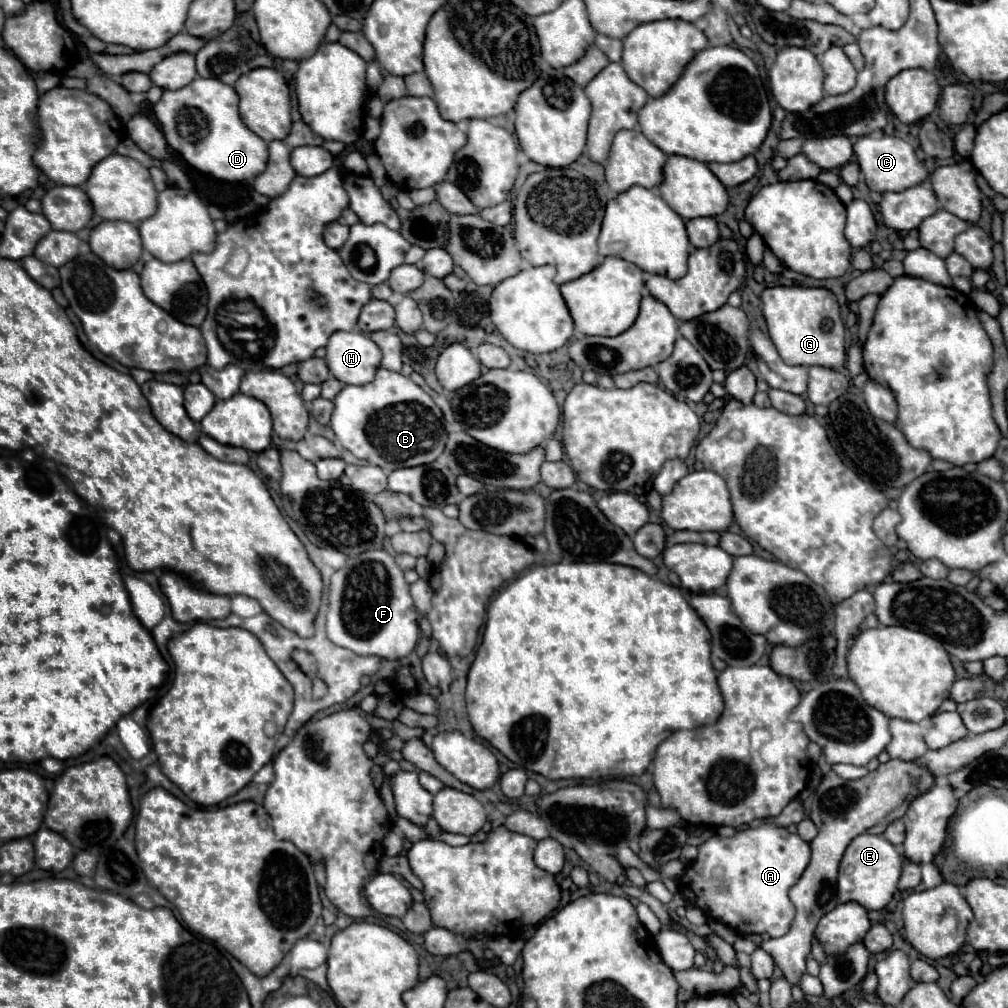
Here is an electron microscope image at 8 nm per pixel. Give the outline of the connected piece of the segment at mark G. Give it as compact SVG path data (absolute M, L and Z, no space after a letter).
M774 286L766 288L760 296L762 314L766 318L768 334L786 364L792 366L830 366L832 370L844 368L844 324L840 318L836 296L824 288L802 286Z

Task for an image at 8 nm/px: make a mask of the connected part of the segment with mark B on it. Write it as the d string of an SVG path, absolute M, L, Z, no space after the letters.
M378 368L370 384L344 386L334 398L334 406L330 426L344 448L386 472L434 462L444 452L446 436L440 408L426 390L400 372Z

